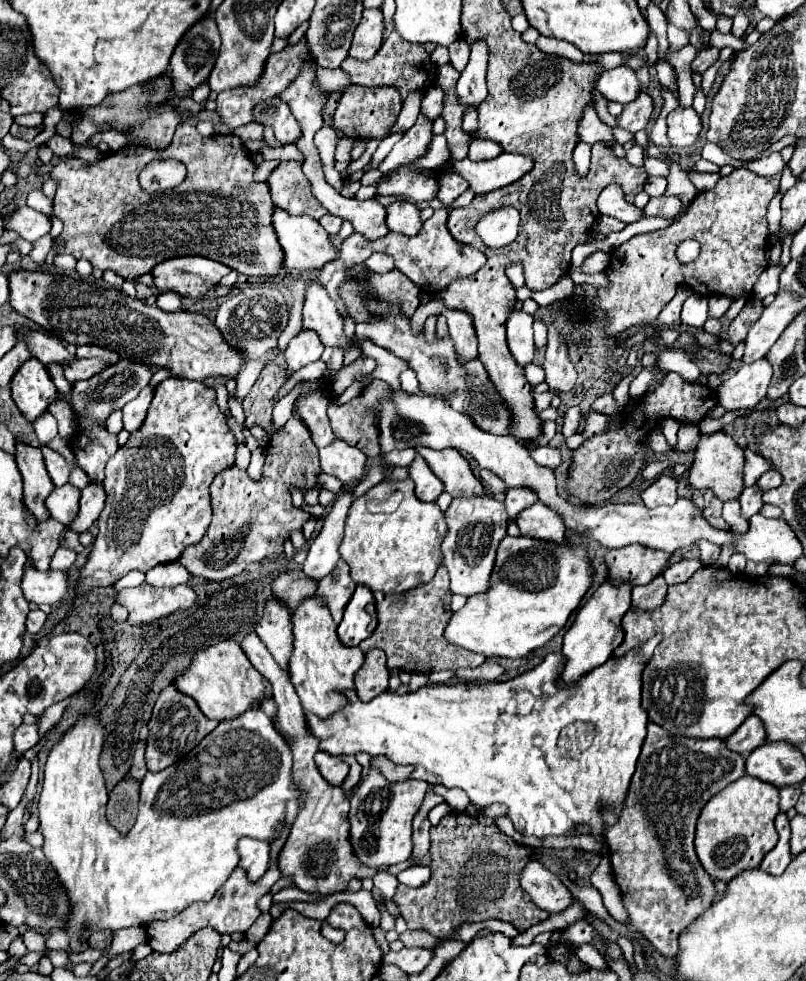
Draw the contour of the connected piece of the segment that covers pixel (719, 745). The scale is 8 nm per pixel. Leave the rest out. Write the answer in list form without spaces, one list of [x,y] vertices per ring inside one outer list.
[[[649,723],[647,739],[643,743],[637,771],[631,779],[625,805],[615,825],[605,827],[605,839],[609,845],[611,865],[615,881],[621,889],[625,909],[631,917],[631,929],[639,929],[643,937],[663,955],[663,957],[677,957],[679,951],[679,935],[699,919],[707,907],[715,901],[715,885],[713,879],[701,867],[693,837],[695,837],[695,823],[703,809],[703,805],[729,783],[737,781],[745,775],[745,759],[739,753],[733,753],[725,747],[721,739],[689,739],[689,737],[675,737],[667,733],[657,723]]]

